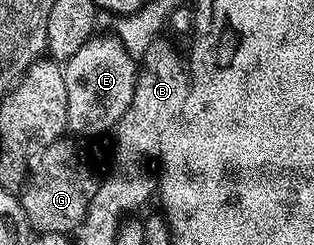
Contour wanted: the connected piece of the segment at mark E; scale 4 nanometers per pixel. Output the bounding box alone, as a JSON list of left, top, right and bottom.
[63,36,138,135]

